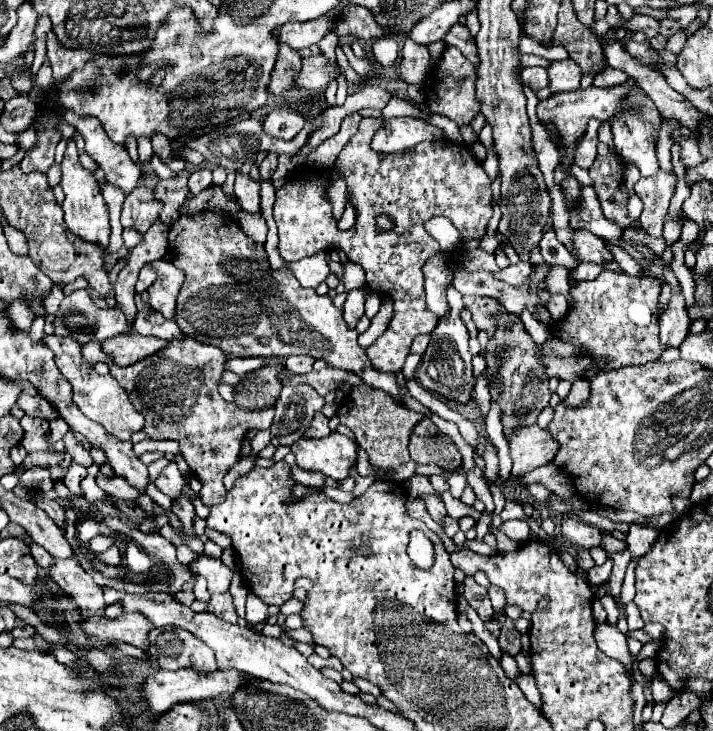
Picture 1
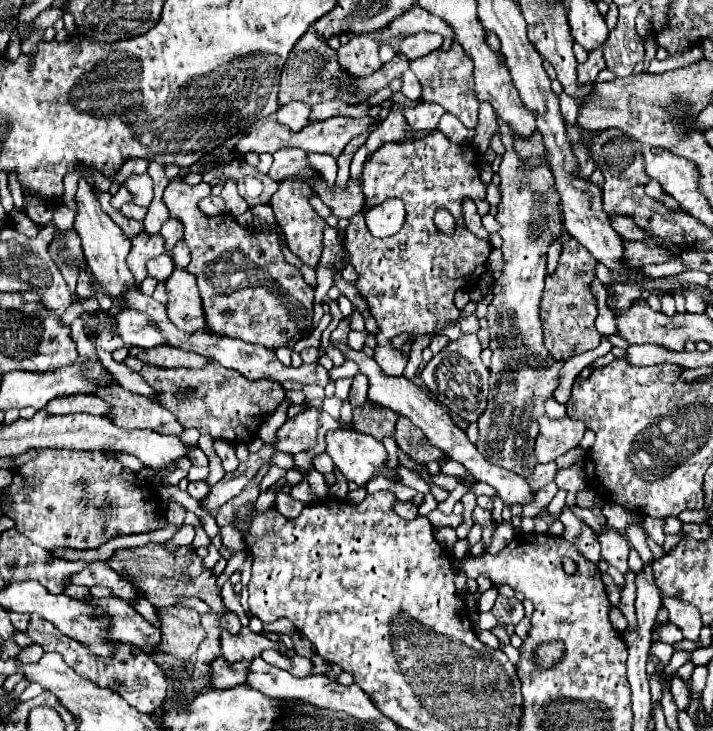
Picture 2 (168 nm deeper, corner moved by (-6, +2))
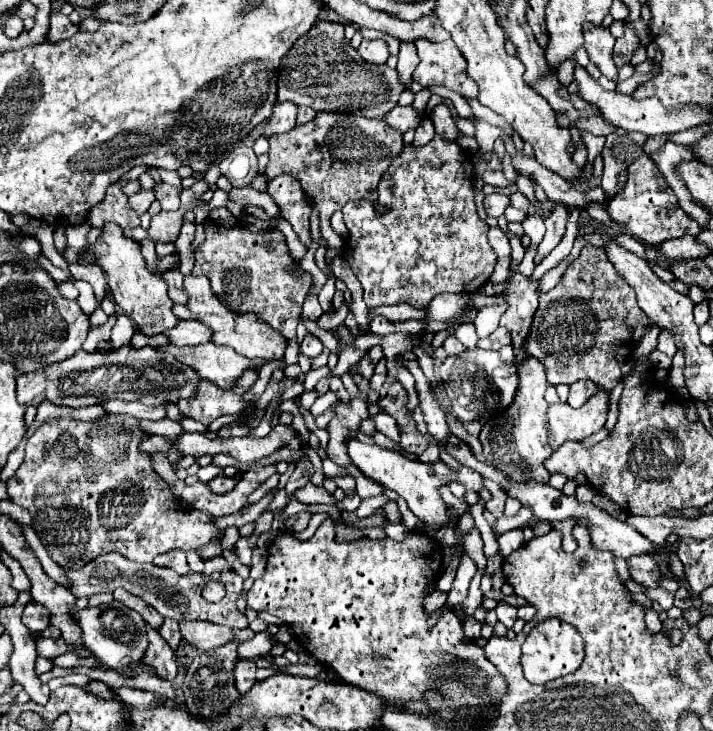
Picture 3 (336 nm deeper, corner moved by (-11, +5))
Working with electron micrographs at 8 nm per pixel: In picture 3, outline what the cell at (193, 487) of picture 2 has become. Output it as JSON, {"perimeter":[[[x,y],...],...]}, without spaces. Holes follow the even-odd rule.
{"perimeter":[[[217,477],[217,479],[211,479],[207,485],[211,487],[213,493],[223,495],[223,493],[229,493],[235,487],[235,483],[237,483],[235,477]]]}

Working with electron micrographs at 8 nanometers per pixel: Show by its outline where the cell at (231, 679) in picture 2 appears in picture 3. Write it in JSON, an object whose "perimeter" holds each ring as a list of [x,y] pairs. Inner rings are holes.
{"perimeter":[[[239,659],[235,663],[233,675],[235,675],[235,687],[239,693],[251,689],[251,683],[255,683],[255,671],[257,671],[257,667],[255,667],[253,659]]]}

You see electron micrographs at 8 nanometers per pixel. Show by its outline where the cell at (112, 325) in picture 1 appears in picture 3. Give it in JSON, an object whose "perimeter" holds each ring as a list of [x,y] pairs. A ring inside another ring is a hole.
{"perimeter":[[[179,319],[179,323],[171,329],[167,329],[163,333],[169,343],[177,345],[177,347],[185,347],[185,345],[199,345],[211,339],[211,331],[207,331],[207,327],[201,327],[201,323],[197,321],[187,321],[187,319]]]}

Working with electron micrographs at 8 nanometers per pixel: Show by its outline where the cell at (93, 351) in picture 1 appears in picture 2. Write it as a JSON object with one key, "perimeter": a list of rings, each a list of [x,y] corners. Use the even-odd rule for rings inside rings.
{"perimeter":[[[128,356],[124,363],[136,372],[142,371],[142,376],[148,380],[150,386],[154,386],[158,392],[166,394],[162,396],[162,404],[168,404],[166,408],[178,418],[178,422],[184,428],[198,428],[200,432],[208,432],[214,438],[224,438],[230,444],[242,444],[242,442],[250,442],[256,438],[256,428],[262,424],[262,420],[266,416],[270,416],[278,404],[284,400],[284,388],[280,382],[274,380],[256,380],[250,382],[246,380],[242,374],[228,370],[224,366],[220,366],[218,362],[210,360],[208,366],[204,370],[188,370],[188,368],[160,368],[160,366],[153,366],[140,361],[135,357]]]}

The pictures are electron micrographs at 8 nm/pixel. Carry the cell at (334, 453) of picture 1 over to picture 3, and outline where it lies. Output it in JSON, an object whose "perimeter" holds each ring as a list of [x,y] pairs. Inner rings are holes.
{"perimeter":[[[349,439],[347,441],[347,453],[353,461],[353,465],[369,479],[377,481],[379,485],[383,485],[385,489],[393,489],[399,493],[399,497],[403,497],[409,505],[409,509],[421,519],[421,521],[427,521],[431,527],[443,527],[447,523],[447,505],[443,503],[443,499],[439,497],[437,493],[437,487],[443,485],[443,483],[449,483],[449,481],[457,481],[457,483],[463,483],[459,479],[459,469],[453,469],[449,465],[445,465],[443,461],[437,461],[437,469],[435,465],[427,465],[427,463],[421,463],[421,461],[411,461],[395,451],[389,451],[389,449],[383,449],[379,445],[369,445],[369,443],[363,443],[359,439]]]}

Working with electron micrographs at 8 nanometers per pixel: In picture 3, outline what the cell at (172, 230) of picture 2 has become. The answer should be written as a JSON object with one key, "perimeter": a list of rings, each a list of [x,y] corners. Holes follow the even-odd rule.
{"perimeter":[[[175,265],[175,269],[167,269],[165,275],[161,275],[161,279],[167,283],[169,287],[169,297],[175,301],[175,303],[185,303],[187,301],[187,295],[183,291],[183,273],[179,271],[179,265]]]}

